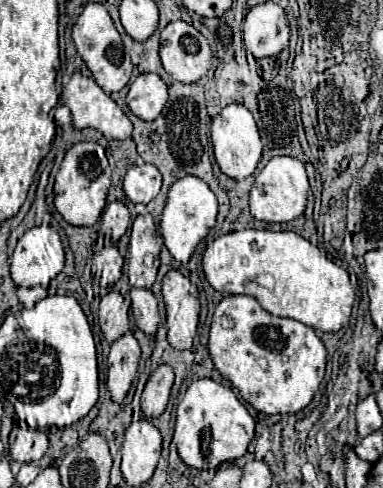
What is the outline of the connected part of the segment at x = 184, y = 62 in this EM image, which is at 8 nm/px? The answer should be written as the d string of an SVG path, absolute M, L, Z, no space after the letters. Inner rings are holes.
M184 21L168 23L160 33L160 59L164 69L180 83L194 83L212 63L208 39Z

